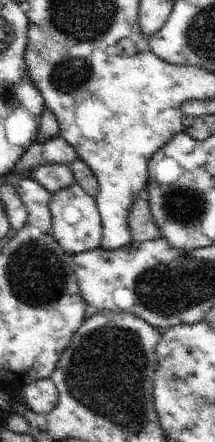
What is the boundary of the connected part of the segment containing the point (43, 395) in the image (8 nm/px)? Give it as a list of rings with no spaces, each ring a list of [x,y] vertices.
[[[41,379],[21,388],[25,406],[35,412],[49,414],[58,403],[58,388],[50,379]]]

